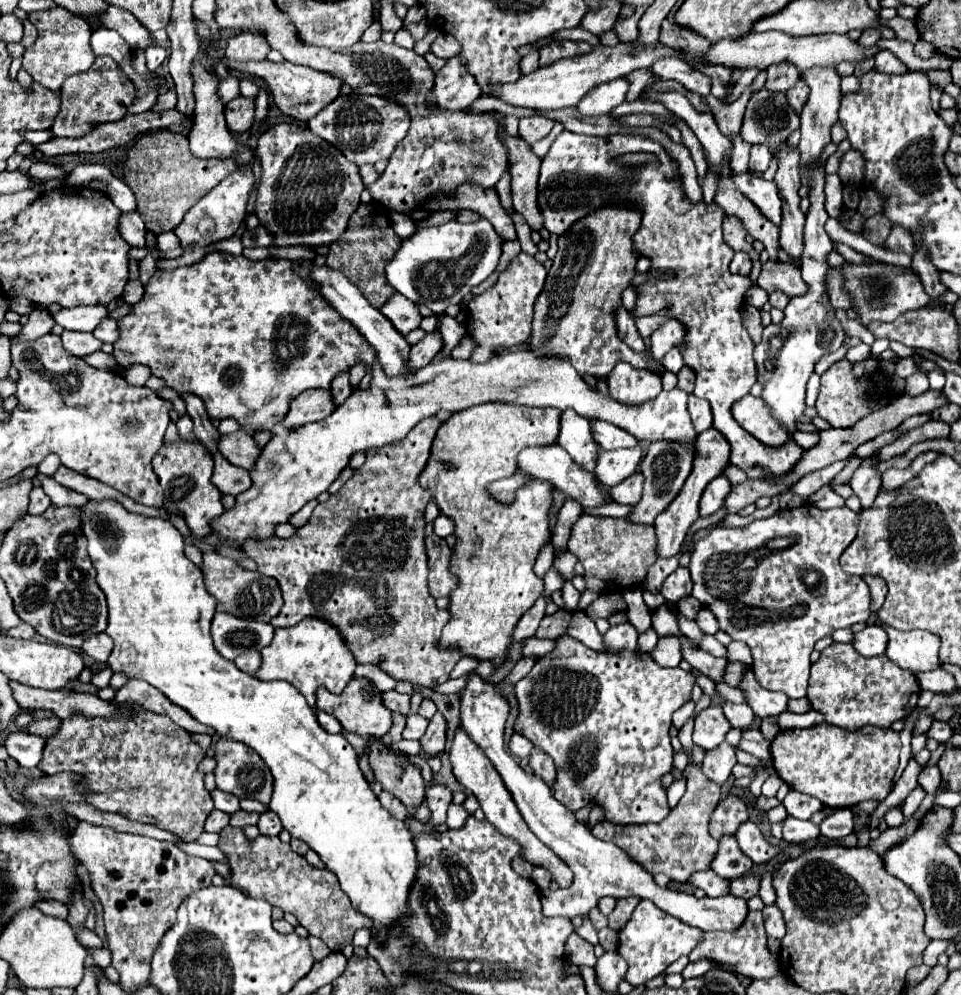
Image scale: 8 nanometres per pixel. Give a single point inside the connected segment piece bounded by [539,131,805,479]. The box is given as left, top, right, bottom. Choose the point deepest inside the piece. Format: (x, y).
(577, 176)

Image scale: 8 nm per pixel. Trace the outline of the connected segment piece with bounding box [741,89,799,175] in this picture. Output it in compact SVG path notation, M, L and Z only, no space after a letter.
M761 89L761 91L751 95L751 99L747 103L747 109L745 109L741 137L743 137L743 141L747 141L751 145L763 143L763 145L769 147L769 151L773 155L773 159L771 159L771 175L777 173L777 151L779 151L779 147L797 129L799 129L799 113L795 113L795 109L791 109L785 93L771 93L769 89Z

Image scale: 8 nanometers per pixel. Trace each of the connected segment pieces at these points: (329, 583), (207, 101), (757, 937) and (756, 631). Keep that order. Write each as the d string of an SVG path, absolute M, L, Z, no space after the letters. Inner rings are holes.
M427 417L405 439L369 449L367 461L335 495L315 507L311 519L303 527L297 527L293 537L247 537L241 547L257 563L259 573L275 577L281 585L285 603L281 613L271 621L273 627L291 627L309 615L327 619L341 631L357 663L379 665L393 679L403 679L419 687L445 683L461 659L457 647L439 647L441 631L451 613L449 609L439 609L435 597L427 591L425 505L431 495L419 485L419 473L427 465L431 441L439 425L437 417Z
M193 65L191 73L195 77L195 87L193 87L193 93L195 93L195 125L193 125L193 129L191 129L191 133L187 137L189 137L189 149L191 149L193 157L197 157L197 159L211 159L211 157L229 157L229 155L235 153L239 167L251 163L251 159L253 159L251 151L243 149L233 139L231 131L225 125L223 103L221 103L221 99L215 93L217 91L217 75L215 73L211 75L203 65Z
M749 911L747 919L739 927L739 931L705 933L701 945L695 947L695 951L689 955L691 961L697 961L701 957L713 959L721 965L733 965L741 975L745 975L749 979L771 979L771 977L779 975L779 957L767 949L767 933L763 927L763 913L761 911Z
M801 505L801 507L795 507L795 509L781 509L781 511L777 511L775 515L767 517L767 519L759 519L759 521L749 523L747 527L719 527L719 529L713 529L705 539L695 543L695 551L693 551L691 563L689 563L689 571L691 571L691 579L693 579L691 595L695 599L699 599L701 605L707 607L717 617L721 631L725 631L733 641L743 641L743 643L749 645L751 655L753 655L753 667L751 669L753 669L755 679L759 681L761 687L765 687L769 691L781 691L781 693L789 695L791 699L805 697L807 681L809 681L809 667L811 667L809 655L813 651L813 645L819 639L833 635L833 631L837 631L837 629L853 627L855 623L869 619L871 611L869 611L869 587L867 587L867 583L859 575L845 573L839 565L841 553L851 545L855 535L857 535L857 513L853 513L851 509L841 507L841 509L821 511L815 505Z

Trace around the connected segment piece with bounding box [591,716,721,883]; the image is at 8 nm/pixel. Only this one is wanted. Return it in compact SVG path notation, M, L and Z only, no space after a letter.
M694 716L679 729L679 740L683 748L687 749L688 764L683 771L687 785L685 795L681 797L677 807L669 811L669 817L665 817L659 823L643 823L643 825L611 825L611 821L603 819L591 827L591 833L597 839L619 845L623 851L629 853L633 861L637 861L643 869L647 869L647 873L651 875L663 873L679 883L685 883L693 871L709 869L709 863L717 853L717 841L709 833L709 815L721 801L721 787L703 775L701 763L693 763L693 728Z

